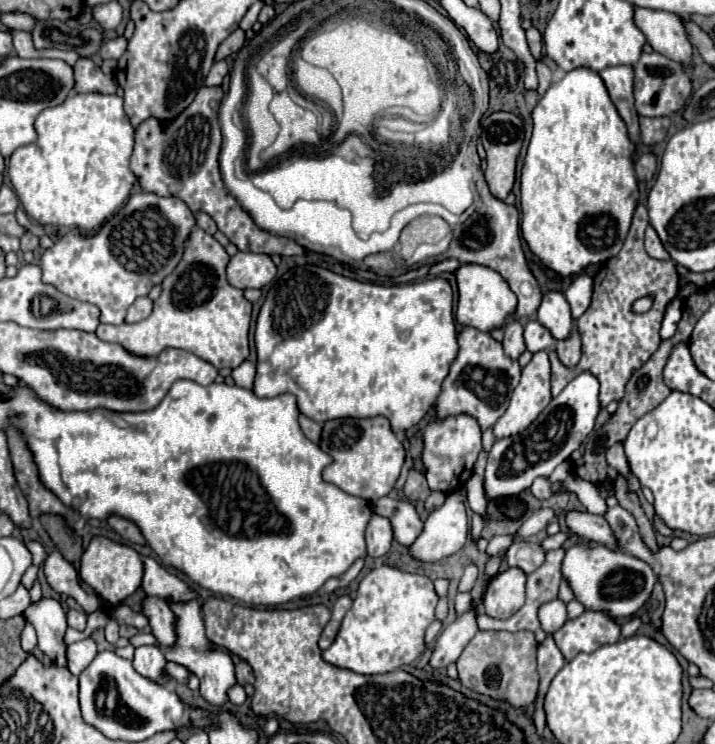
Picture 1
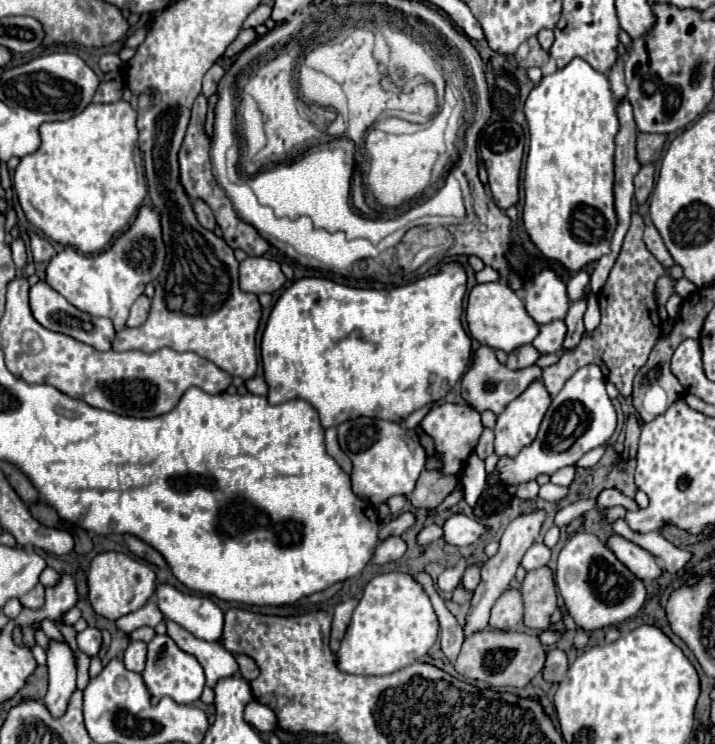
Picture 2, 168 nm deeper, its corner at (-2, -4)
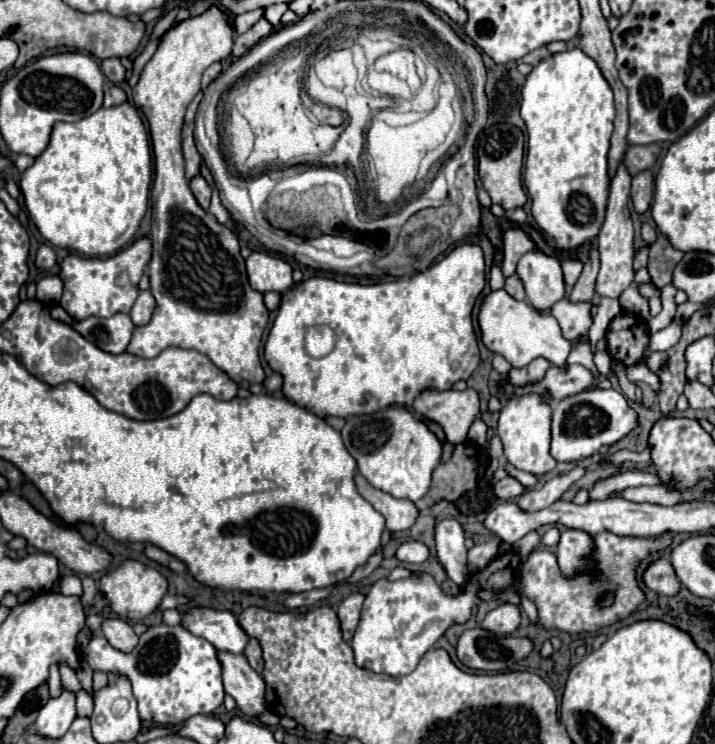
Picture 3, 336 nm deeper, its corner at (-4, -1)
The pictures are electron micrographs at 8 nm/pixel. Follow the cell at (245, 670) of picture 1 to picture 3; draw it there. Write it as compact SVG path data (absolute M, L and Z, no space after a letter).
M250 638L250 644L244 652L244 656L248 658L250 666L256 670L256 672L262 672L264 668L264 660L262 660L262 648L260 648L260 642L256 638Z

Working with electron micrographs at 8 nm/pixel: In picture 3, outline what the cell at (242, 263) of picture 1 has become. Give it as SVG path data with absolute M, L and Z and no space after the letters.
M252 252L246 260L246 270L250 286L262 294L270 290L286 292L294 284L292 266L274 254Z

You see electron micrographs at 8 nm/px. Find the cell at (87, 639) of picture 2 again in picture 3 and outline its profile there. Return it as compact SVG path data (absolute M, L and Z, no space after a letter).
M160 622L150 626L144 634L140 634L132 652L112 648L108 640L98 634L86 646L82 660L92 670L126 676L132 684L134 698L138 700L138 714L142 720L152 724L178 726L196 714L210 714L224 704L226 692L222 684L218 650L208 640L190 634L182 624L168 626Z

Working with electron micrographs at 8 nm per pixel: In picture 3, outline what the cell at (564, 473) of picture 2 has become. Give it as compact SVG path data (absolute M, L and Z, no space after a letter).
M524 394L514 396L502 410L496 434L504 444L504 456L510 464L518 470L530 472L534 476L546 474L556 468L556 460L550 456L550 424L552 424L552 410L548 404L542 402L538 394Z

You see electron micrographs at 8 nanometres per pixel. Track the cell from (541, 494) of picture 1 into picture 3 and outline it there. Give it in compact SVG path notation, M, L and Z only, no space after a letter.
M502 478L496 486L494 486L494 494L500 498L500 500L512 500L512 498L518 498L520 494L524 492L524 486L514 480L514 478Z

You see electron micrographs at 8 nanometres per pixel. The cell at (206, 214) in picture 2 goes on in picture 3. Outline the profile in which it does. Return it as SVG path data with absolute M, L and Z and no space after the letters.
M198 174L198 176L194 176L194 178L190 180L190 188L192 188L192 192L194 192L194 196L196 196L198 204L200 204L204 210L208 210L212 190L210 190L208 182L202 178L202 174Z

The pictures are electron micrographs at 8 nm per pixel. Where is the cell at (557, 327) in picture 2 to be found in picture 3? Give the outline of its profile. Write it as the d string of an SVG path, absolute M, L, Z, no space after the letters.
M564 298L564 300L558 300L550 308L550 314L558 320L558 324L562 328L562 334L568 340L574 340L580 334L586 334L590 330L592 322L594 322L594 318L592 318L592 302L588 302L588 304L572 304L572 300Z

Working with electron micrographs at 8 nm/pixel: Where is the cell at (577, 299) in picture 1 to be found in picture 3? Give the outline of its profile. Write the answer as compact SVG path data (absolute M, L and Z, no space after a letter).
M566 258L562 260L562 270L564 270L564 280L566 280L566 286L568 290L576 284L580 272L582 272L582 262L576 260L576 258Z

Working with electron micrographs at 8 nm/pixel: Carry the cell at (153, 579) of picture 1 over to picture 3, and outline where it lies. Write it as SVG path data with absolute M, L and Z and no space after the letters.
M194 608L184 614L182 624L200 638L206 638L222 652L244 654L248 646L248 634L240 628L238 618L232 612L218 612L210 608Z

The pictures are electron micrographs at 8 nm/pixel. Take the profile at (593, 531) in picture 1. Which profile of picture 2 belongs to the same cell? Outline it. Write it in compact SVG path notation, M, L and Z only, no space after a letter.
M610 535L606 545L642 581L654 581L660 577L662 569L656 563L656 557L652 553L648 553L646 549L638 547L636 543L630 543L628 539L624 539L620 535Z

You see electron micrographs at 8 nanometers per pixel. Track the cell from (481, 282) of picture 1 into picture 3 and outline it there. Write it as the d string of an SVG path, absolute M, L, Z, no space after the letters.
M494 290L484 298L478 324L484 346L496 354L502 354L514 368L524 368L536 358L546 358L552 366L562 370L568 366L566 358L572 350L572 342L562 336L556 318L548 312L536 312L536 308L526 302L514 300L506 290Z

